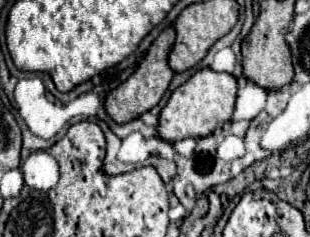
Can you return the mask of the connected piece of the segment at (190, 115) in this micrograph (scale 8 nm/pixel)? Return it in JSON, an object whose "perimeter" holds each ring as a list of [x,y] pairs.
{"perimeter":[[[203,68],[195,72],[183,84],[181,90],[183,90],[183,98],[171,98],[171,102],[163,108],[159,116],[157,132],[161,140],[173,144],[183,138],[203,138],[213,134],[215,128],[231,120],[235,110],[235,96],[237,96],[237,78],[233,74]]]}

